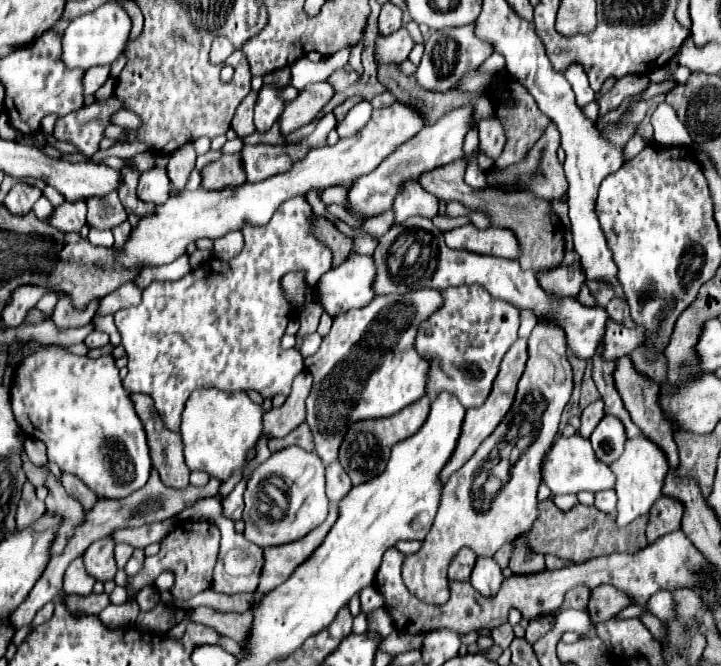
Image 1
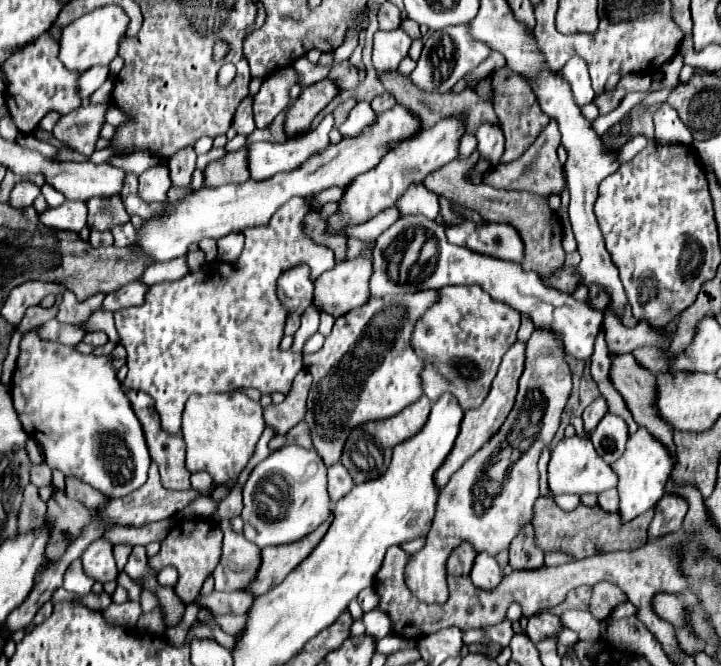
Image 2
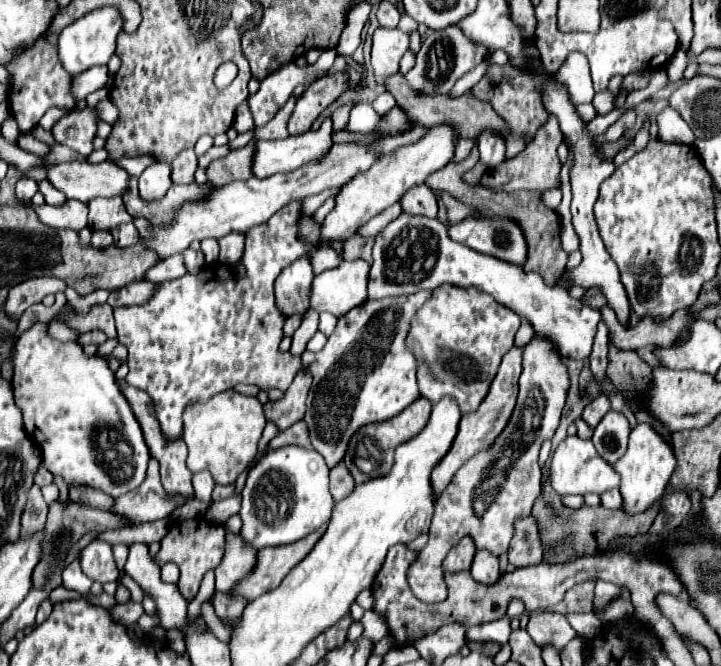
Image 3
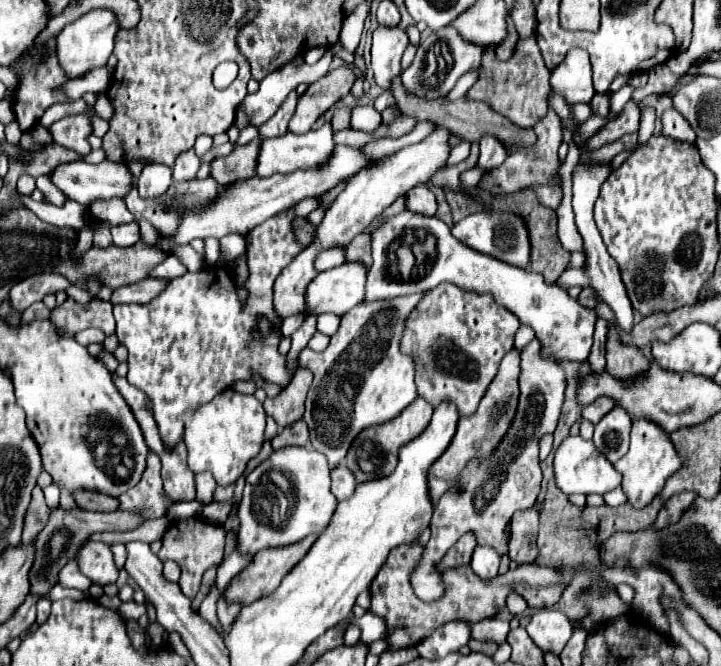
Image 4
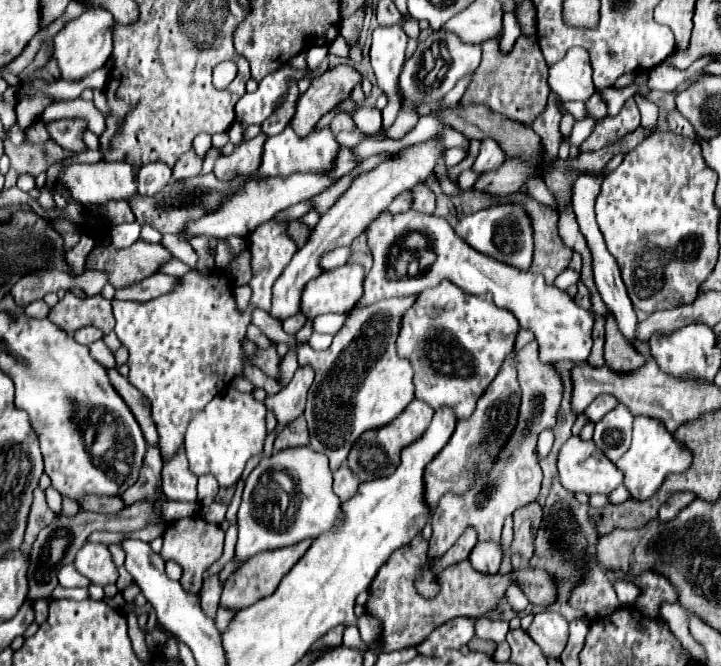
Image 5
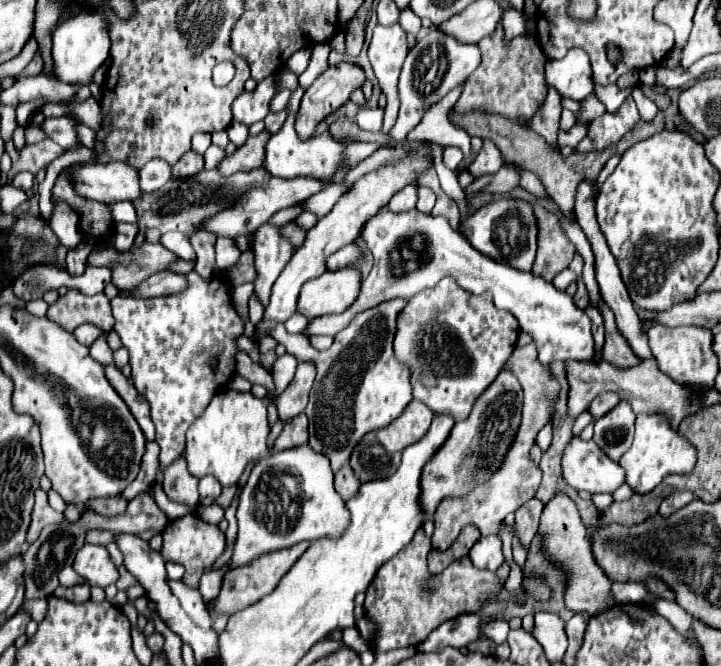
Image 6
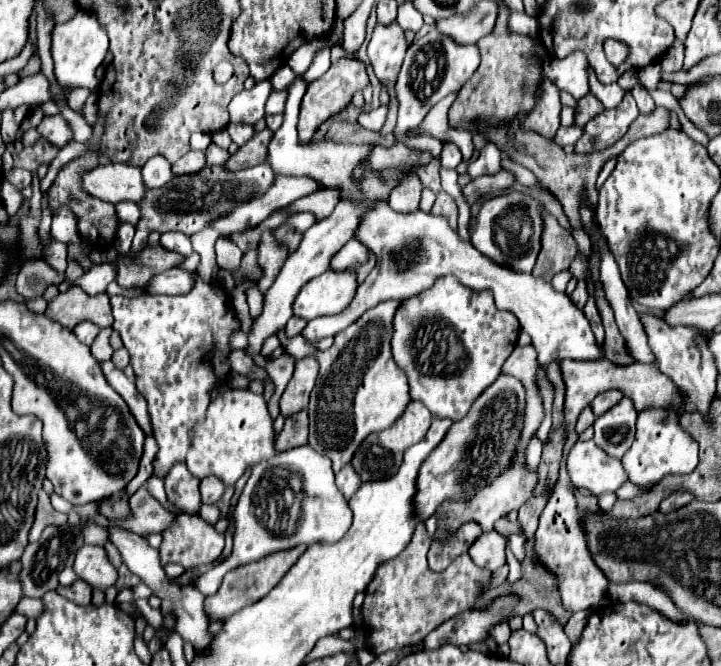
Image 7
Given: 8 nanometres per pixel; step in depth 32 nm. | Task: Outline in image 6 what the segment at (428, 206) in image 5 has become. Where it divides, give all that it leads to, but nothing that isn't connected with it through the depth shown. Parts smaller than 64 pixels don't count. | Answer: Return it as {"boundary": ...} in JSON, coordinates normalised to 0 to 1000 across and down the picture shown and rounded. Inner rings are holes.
{"boundary":[[[583,282],[580,285],[580,306],[577,306],[577,312],[583,318],[596,318],[599,309],[602,309],[602,300],[605,300],[605,294],[602,294],[602,288],[596,282]]]}

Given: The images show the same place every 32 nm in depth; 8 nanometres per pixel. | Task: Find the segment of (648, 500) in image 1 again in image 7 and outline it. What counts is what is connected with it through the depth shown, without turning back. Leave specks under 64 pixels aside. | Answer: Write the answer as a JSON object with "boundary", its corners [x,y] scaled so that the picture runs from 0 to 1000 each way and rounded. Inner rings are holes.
{"boundary":[[[896,613],[885,622],[882,661],[863,685],[874,724],[907,730],[926,712],[954,712],[968,697],[968,664],[946,643],[943,625],[932,613]]]}

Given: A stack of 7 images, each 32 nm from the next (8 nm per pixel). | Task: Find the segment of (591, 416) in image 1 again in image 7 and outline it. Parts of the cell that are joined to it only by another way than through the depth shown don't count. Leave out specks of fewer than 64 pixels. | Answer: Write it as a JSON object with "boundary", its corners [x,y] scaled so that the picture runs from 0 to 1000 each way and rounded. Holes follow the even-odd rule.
{"boundary":[[[840,586],[835,592],[829,592],[824,601],[821,601],[821,616],[824,622],[838,622],[843,613],[849,613],[865,592],[860,586]]]}

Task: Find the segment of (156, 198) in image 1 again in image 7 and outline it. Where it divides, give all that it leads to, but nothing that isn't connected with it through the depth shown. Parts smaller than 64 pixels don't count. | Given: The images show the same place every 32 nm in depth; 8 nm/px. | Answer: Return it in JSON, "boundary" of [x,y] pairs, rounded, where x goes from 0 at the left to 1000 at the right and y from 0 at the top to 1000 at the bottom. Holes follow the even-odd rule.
{"boundary":[[[211,234],[200,249],[197,249],[197,264],[200,264],[200,276],[202,282],[222,282],[227,279],[241,261],[239,261],[239,249],[227,234]]]}

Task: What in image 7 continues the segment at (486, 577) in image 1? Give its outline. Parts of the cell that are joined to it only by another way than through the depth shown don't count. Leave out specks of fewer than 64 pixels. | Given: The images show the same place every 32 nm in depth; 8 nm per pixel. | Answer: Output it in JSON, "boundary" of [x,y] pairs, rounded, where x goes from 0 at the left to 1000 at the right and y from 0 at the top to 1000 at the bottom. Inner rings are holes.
{"boundary":[[[688,796],[669,799],[652,820],[649,832],[663,850],[685,859],[702,847],[702,808],[693,805]]]}

